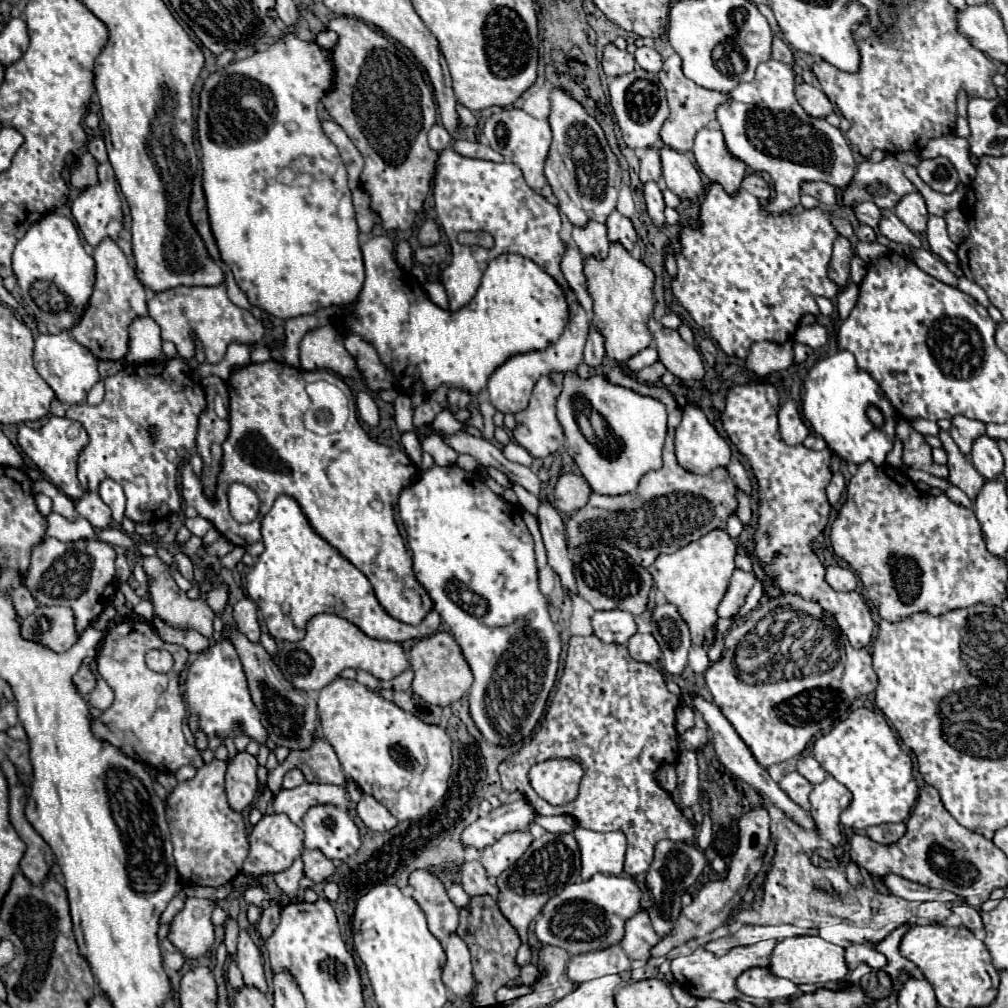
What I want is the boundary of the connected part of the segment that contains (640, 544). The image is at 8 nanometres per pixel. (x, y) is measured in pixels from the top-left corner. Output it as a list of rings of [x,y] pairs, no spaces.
[[[612,368],[608,374],[608,382],[614,386],[622,386],[628,390],[634,390],[642,396],[650,396],[654,400],[660,400],[666,406],[668,412],[668,434],[664,444],[664,466],[660,470],[648,472],[640,484],[638,490],[624,496],[610,498],[610,510],[594,506],[594,502],[586,504],[582,510],[574,512],[570,520],[566,522],[568,542],[570,546],[580,546],[586,542],[604,542],[608,546],[616,546],[630,554],[634,562],[648,568],[656,556],[660,554],[672,554],[680,550],[682,546],[706,536],[708,532],[716,528],[726,528],[726,520],[730,514],[736,514],[738,502],[736,502],[736,484],[728,476],[726,468],[714,468],[710,474],[694,474],[684,470],[676,456],[674,456],[674,430],[680,422],[680,406],[672,400],[670,392],[660,386],[648,386],[640,384],[634,376],[626,374],[622,368]]]

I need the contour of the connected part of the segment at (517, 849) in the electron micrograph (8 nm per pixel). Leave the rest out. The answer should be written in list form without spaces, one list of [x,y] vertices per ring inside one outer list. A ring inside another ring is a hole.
[[[508,832],[496,844],[482,850],[480,862],[486,868],[490,878],[500,876],[506,868],[510,868],[532,844],[530,832]]]

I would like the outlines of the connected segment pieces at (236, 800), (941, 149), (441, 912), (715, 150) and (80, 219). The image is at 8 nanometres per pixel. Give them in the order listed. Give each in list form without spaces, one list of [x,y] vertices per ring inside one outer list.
[[[238,752],[236,758],[228,764],[226,796],[234,812],[244,812],[254,802],[258,792],[256,768],[258,762],[248,752]]]
[[[946,134],[928,142],[928,146],[920,152],[920,158],[936,158],[946,156],[956,168],[960,181],[970,185],[976,176],[976,168],[970,161],[969,142],[956,134]]]
[[[416,870],[410,876],[414,900],[428,918],[430,932],[442,942],[458,928],[458,910],[450,902],[442,882],[428,870]]]
[[[716,126],[702,128],[696,134],[692,152],[698,168],[710,182],[718,182],[730,196],[738,194],[746,166],[728,154],[722,132]]]
[[[98,164],[98,184],[90,186],[86,190],[80,192],[80,196],[72,202],[72,216],[78,222],[80,232],[84,234],[84,240],[90,246],[98,246],[102,238],[118,238],[120,230],[122,230],[122,222],[124,222],[124,214],[120,208],[120,196],[116,192],[116,178],[114,178],[114,170],[112,166],[106,164]]]

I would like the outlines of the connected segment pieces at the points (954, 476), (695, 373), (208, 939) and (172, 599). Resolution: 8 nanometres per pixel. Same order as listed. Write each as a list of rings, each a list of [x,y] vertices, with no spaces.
[[[940,432],[940,440],[944,444],[944,450],[948,454],[948,482],[952,486],[958,486],[970,500],[978,496],[978,492],[984,486],[984,478],[974,470],[974,466],[968,462],[968,458],[958,450],[956,442],[948,432]]]
[[[660,328],[654,332],[656,350],[660,354],[660,362],[678,378],[682,380],[702,380],[704,378],[704,364],[700,354],[694,346],[686,344],[678,330]]]
[[[186,898],[184,910],[172,920],[168,938],[186,958],[200,958],[214,944],[210,916],[215,907],[216,903],[206,898]]]
[[[148,556],[148,558],[142,558],[142,568],[146,572],[146,576],[150,578],[150,586],[148,586],[148,592],[150,592],[150,602],[154,606],[154,616],[160,618],[162,622],[174,626],[174,628],[180,628],[180,630],[198,630],[200,634],[204,636],[212,636],[212,622],[214,622],[214,612],[206,606],[204,598],[200,600],[190,600],[186,596],[186,592],[182,592],[178,588],[178,584],[174,582],[172,578],[172,572],[170,572],[170,566],[166,566],[158,556]]]

